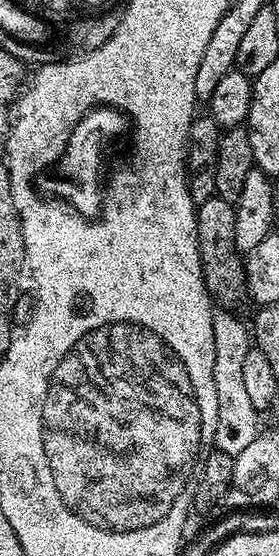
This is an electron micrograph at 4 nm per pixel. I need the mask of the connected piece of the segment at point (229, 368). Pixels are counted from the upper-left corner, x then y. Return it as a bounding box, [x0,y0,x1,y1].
[212,308,261,457]

